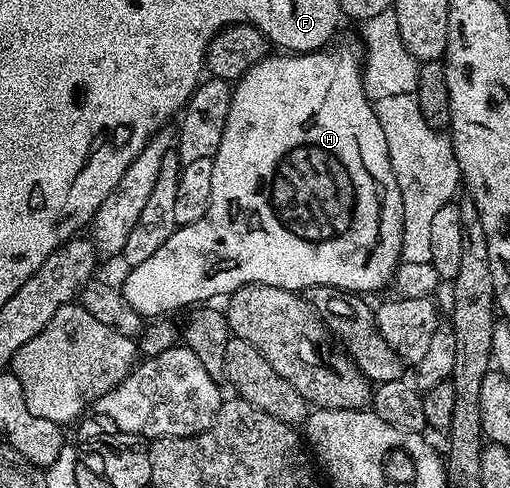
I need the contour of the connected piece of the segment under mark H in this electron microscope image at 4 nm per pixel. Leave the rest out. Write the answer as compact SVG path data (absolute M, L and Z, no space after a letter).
M328 46L328 47L325 47L325 48L324 48L324 49L323 49L323 50L317 50L317 51L315 51L315 52L301 52L301 53L299 53L299 54L276 54L276 55L280 55L280 56L275 56L275 54L269 54L269 55L267 55L267 56L265 56L265 57L264 57L264 59L263 59L263 60L260 60L260 61L259 61L259 62L258 62L258 63L256 63L256 65L255 65L255 66L253 66L253 67L252 67L252 68L251 68L251 69L250 69L250 70L246 70L246 74L245 74L245 75L244 75L244 77L243 77L243 78L242 78L242 79L240 79L240 80L237 80L237 81L235 81L235 84L234 84L234 87L233 87L233 89L232 89L232 101L231 101L231 102L230 102L230 114L229 114L229 115L228 115L228 117L227 117L227 118L226 118L226 130L225 130L225 131L224 131L224 133L223 133L223 134L222 134L222 142L221 142L221 143L220 143L220 145L219 145L219 146L218 146L218 150L217 150L217 151L216 151L216 155L215 155L215 156L213 156L213 157L211 157L211 162L212 162L212 173L211 173L211 174L210 174L210 206L209 206L209 207L208 207L208 209L207 209L207 210L206 210L206 214L205 214L205 215L204 215L204 216L203 216L203 217L202 217L202 218L198 218L198 222L190 222L190 223L189 223L189 224L182 224L182 225L179 225L179 227L177 227L177 230L176 230L176 232L175 232L175 233L174 233L174 234L170 234L170 238L166 238L166 242L162 242L162 246L158 246L158 250L154 250L154 254L150 254L150 258L146 258L146 262L138 262L138 266L134 266L134 267L133 267L133 268L128 268L128 269L127 269L127 271L125 271L125 273L126 273L126 274L125 274L125 276L124 276L124 286L123 286L123 285L122 285L122 293L123 293L123 298L124 298L124 300L125 300L125 301L126 301L126 302L127 302L127 303L128 303L128 304L129 304L129 306L131 306L131 307L132 307L132 308L133 308L133 310L134 310L134 311L136 311L136 312L137 312L137 314L138 314L138 315L140 315L140 317L143 317L143 318L160 318L160 317L163 317L163 316L164 316L164 315L165 315L165 314L172 314L172 313L168 313L168 312L176 312L176 311L178 311L178 310L179 310L179 308L184 308L184 309L183 309L183 310L188 310L188 309L191 309L191 308L192 308L192 307L193 307L193 306L200 306L200 305L203 305L203 304L204 304L204 303L205 303L205 302L212 302L212 301L215 301L215 300L212 300L212 299L214 299L214 298L215 298L215 296L221 296L221 298L224 298L224 297L227 297L227 296L228 296L228 295L229 295L229 294L231 294L231 293L233 293L233 292L236 292L236 291L237 291L237 290L239 290L239 288L245 288L245 286L247 286L247 284L265 284L265 285L266 285L266 286L278 286L278 287L279 287L279 288L281 288L281 289L282 289L282 290L286 290L286 291L287 291L287 292L295 292L295 293L297 293L297 294L300 294L300 293L303 293L303 292L304 292L304 291L305 291L305 290L307 290L307 289L310 289L310 288L317 288L317 287L318 287L318 286L330 286L330 287L331 287L331 288L334 288L334 289L337 289L337 290L339 290L339 291L341 291L341 292L354 292L354 293L357 293L357 294L369 294L369 293L368 293L368 292L376 292L376 291L378 291L378 290L379 290L379 288L384 288L384 287L385 287L385 288L386 288L386 289L387 289L387 288L388 288L388 287L389 287L389 285L391 285L391 282L392 282L392 275L393 275L393 274L394 274L394 273L396 273L396 266L397 266L397 264L399 264L399 263L400 263L400 261L401 261L401 259L402 259L402 257L401 257L401 255L400 255L400 247L401 247L401 246L402 246L402 230L403 230L403 229L404 229L404 211L403 211L403 210L402 210L402 194L401 194L401 193L400 193L400 187L399 187L399 186L398 186L398 182L397 182L397 181L396 181L396 179L395 179L395 178L394 178L394 170L393 170L393 169L392 169L392 167L391 167L391 166L390 166L390 154L389 154L389 153L388 153L388 147L387 147L387 146L386 146L386 134L382 134L382 126L381 126L381 125L380 125L380 123L379 123L379 122L378 122L378 118L377 118L377 117L376 117L376 109L375 109L375 107L374 107L374 104L373 104L373 101L370 101L370 100L368 100L368 99L367 99L367 98L366 98L366 94L365 94L365 93L364 93L364 77L363 77L363 75L362 75L362 60L361 60L361 57L360 57L360 56L359 56L359 55L358 55L358 52L357 52L357 49L356 49L356 52L355 52L355 50L354 50L354 49L352 49L352 48L332 48L332 47L333 47L333 46Z

